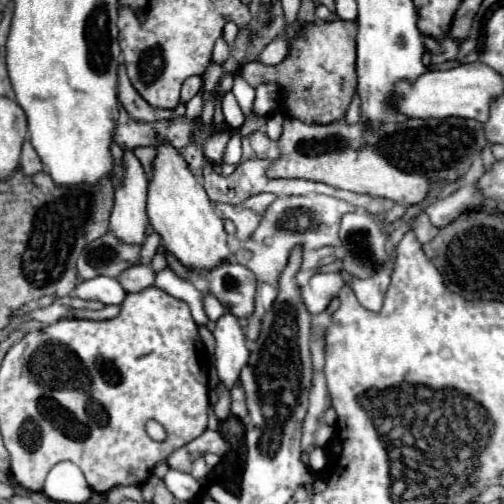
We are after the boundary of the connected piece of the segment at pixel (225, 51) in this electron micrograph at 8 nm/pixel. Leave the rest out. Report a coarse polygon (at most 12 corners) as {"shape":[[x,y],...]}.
{"shape":[[223,39],[214,45],[212,60],[222,64],[228,58],[230,49]]}

